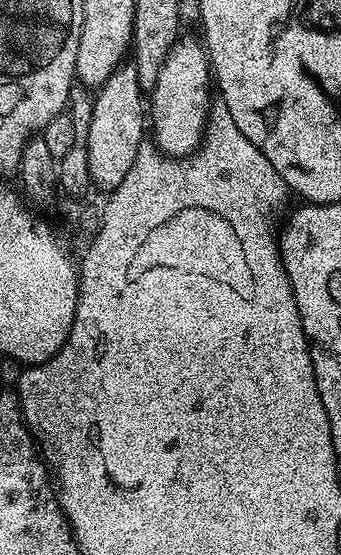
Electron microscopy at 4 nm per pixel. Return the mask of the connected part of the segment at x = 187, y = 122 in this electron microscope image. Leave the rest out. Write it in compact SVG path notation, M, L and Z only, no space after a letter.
M177 37L166 63L162 63L162 71L158 71L158 83L150 91L150 133L161 153L186 157L200 148L210 116L208 85L210 89L210 62L201 38Z

